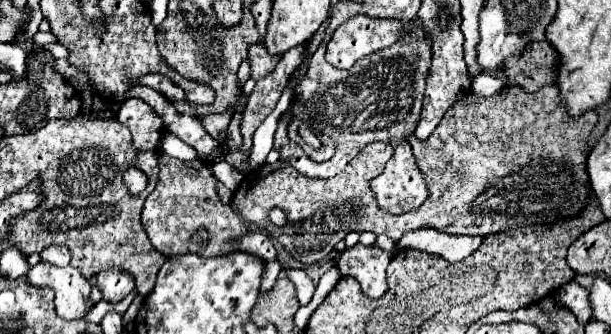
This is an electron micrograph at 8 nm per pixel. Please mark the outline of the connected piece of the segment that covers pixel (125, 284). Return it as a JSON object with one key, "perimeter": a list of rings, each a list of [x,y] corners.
{"perimeter":[[[105,269],[95,275],[95,283],[99,285],[103,299],[109,303],[123,301],[135,289],[135,277],[131,273],[119,269]]]}

